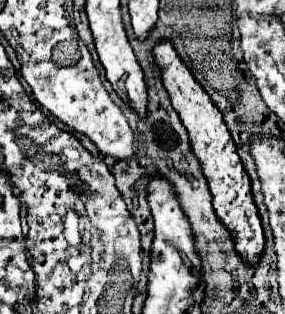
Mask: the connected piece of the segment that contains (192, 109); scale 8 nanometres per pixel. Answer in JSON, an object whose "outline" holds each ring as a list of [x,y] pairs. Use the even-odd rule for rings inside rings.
{"outline":[[[159,40],[155,44],[153,60],[161,72],[163,86],[171,98],[171,104],[177,110],[183,126],[187,128],[187,134],[191,140],[191,150],[201,164],[203,176],[207,178],[207,184],[209,184],[209,190],[213,196],[211,202],[213,202],[217,218],[223,222],[223,226],[227,226],[227,230],[235,242],[235,250],[237,250],[237,254],[241,254],[245,264],[257,266],[263,256],[265,236],[263,236],[261,220],[257,214],[257,206],[251,196],[249,176],[241,164],[241,158],[237,156],[235,142],[223,122],[223,114],[219,112],[215,102],[209,98],[209,94],[201,88],[201,84],[195,80],[189,66],[185,66],[185,62],[177,54],[171,40]]]}

